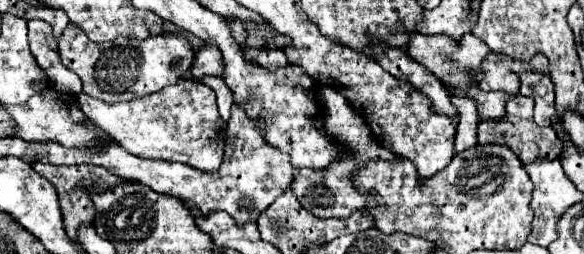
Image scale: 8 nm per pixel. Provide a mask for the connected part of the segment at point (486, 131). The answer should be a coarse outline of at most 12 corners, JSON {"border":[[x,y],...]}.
{"border":[[517,95],[505,121],[481,121],[479,143],[509,145],[523,163],[557,159],[553,127],[533,121],[533,99]]}

